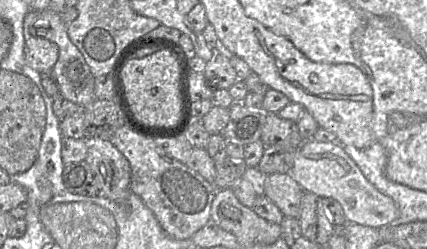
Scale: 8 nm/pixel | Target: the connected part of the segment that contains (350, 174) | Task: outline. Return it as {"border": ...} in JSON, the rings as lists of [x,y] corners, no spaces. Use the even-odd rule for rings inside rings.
{"border":[[[306,140],[297,149],[290,175],[305,192],[337,200],[345,213],[347,223],[381,228],[394,223],[399,210],[392,198],[380,192],[364,176],[355,161],[338,142],[319,142]]]}

